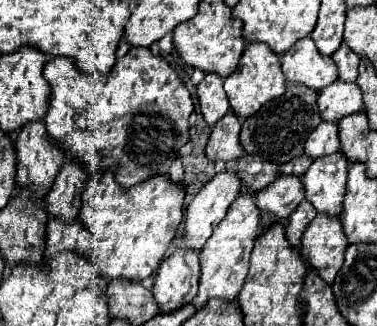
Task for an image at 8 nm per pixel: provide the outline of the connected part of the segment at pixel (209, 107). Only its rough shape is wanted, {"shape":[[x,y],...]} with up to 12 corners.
{"shape":[[206,74],[198,84],[204,120],[212,126],[228,110],[224,80]]}

